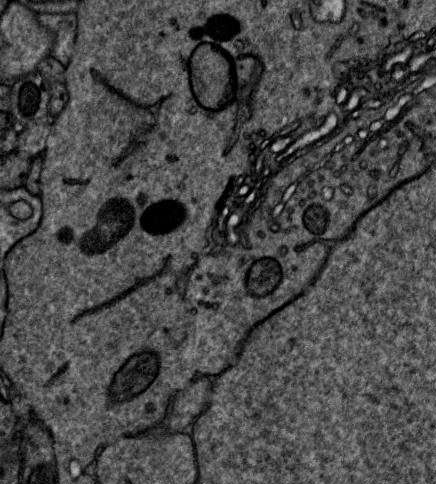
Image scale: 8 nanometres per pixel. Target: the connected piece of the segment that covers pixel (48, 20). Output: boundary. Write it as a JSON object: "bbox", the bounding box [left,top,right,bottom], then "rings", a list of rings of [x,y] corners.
{"bbox":[37,12,77,67],"rings":[[[76,12],[68,14],[37,14],[38,22],[53,36],[50,56],[67,67],[73,54],[77,30]]]}

